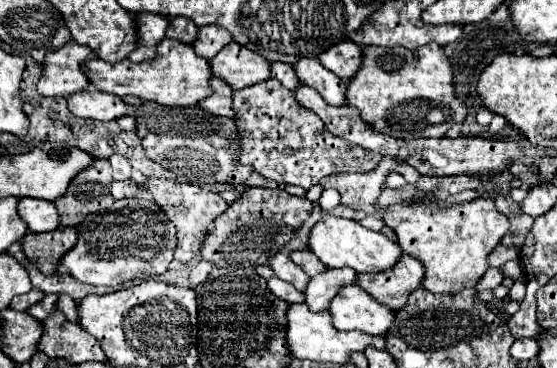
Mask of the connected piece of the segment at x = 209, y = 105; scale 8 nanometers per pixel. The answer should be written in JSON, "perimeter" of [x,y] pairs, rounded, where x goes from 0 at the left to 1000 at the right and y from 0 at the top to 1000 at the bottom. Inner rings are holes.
{"perimeter":[[[381,212],[377,217],[384,255],[373,261],[370,272],[359,277],[359,288],[381,310],[391,315],[409,315],[420,321],[420,288],[417,288],[417,239],[406,234],[406,223],[399,223],[399,212]]]}

